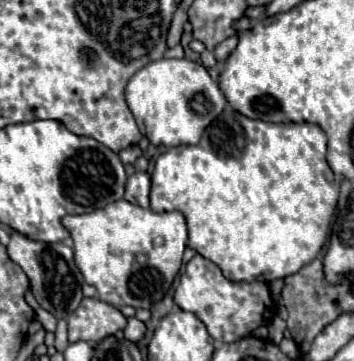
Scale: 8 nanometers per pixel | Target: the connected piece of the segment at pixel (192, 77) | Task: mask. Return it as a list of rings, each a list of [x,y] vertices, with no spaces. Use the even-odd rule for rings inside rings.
[[[161,58],[141,68],[125,88],[127,104],[137,120],[141,134],[155,146],[197,144],[203,130],[223,112],[227,100],[203,64],[187,58]]]

